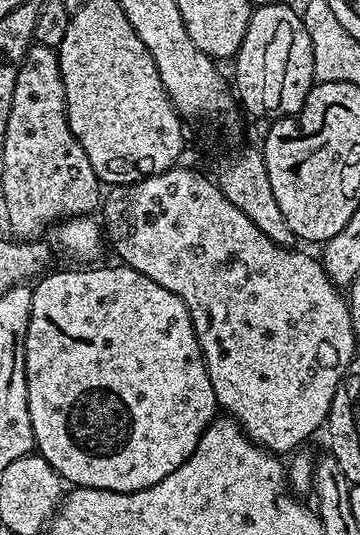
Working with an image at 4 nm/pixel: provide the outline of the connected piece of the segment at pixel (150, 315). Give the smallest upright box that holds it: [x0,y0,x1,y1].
[25,264,219,493]

